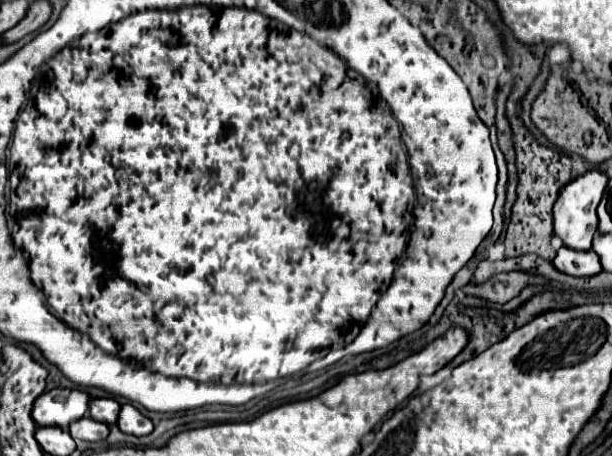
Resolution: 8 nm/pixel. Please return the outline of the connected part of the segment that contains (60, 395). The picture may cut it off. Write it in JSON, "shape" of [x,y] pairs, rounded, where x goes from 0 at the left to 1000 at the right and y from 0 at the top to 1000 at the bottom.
{"shape":[[[87,851],[67,864],[51,899],[60,934],[93,934],[109,943],[119,921],[129,921],[145,899],[149,868],[136,855]]]}

